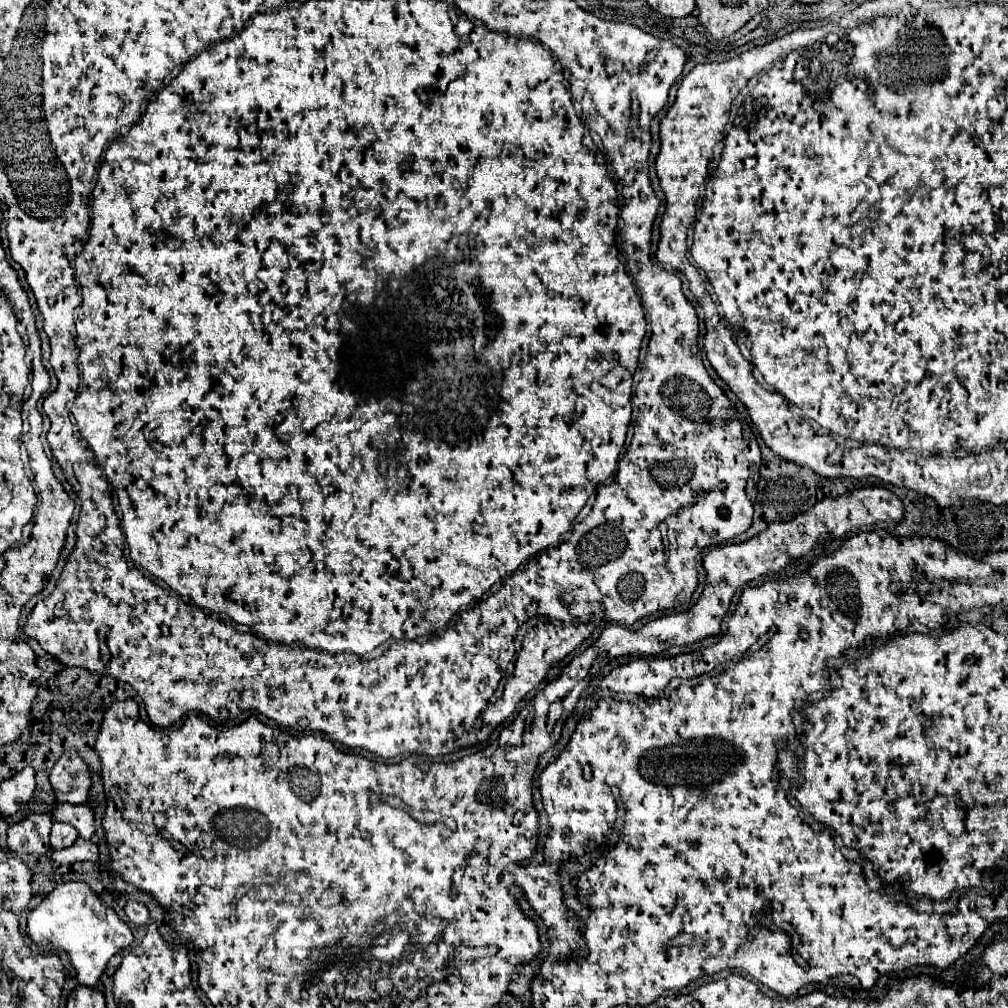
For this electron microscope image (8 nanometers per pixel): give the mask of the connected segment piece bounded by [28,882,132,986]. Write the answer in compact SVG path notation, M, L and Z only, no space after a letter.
M84 882L56 886L32 912L28 912L28 936L38 948L68 952L78 974L78 984L82 986L96 986L108 960L132 942L130 926Z

